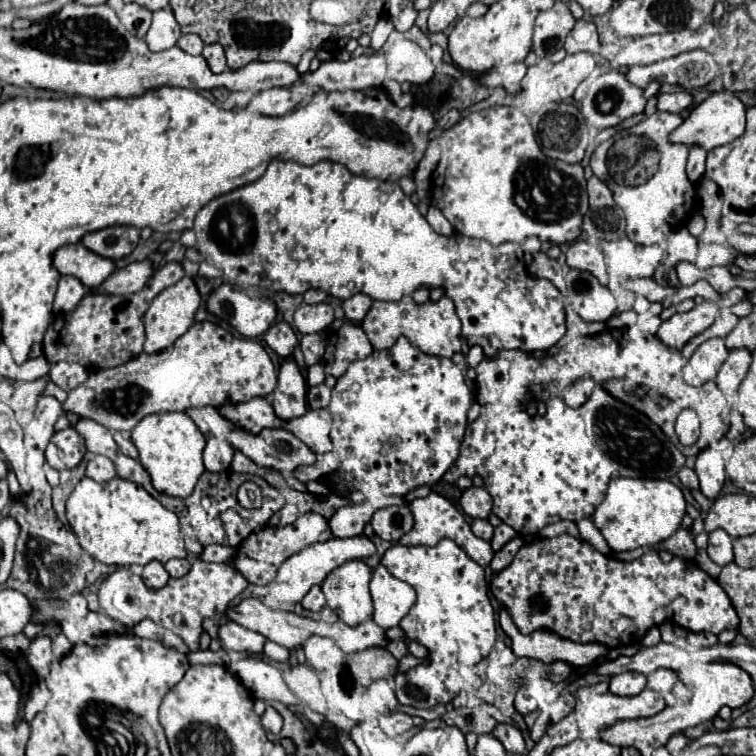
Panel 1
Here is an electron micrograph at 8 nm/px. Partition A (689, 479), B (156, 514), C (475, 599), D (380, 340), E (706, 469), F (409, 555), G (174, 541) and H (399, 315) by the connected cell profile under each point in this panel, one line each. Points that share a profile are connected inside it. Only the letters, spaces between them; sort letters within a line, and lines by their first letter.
A
B G
C F
D H
E

